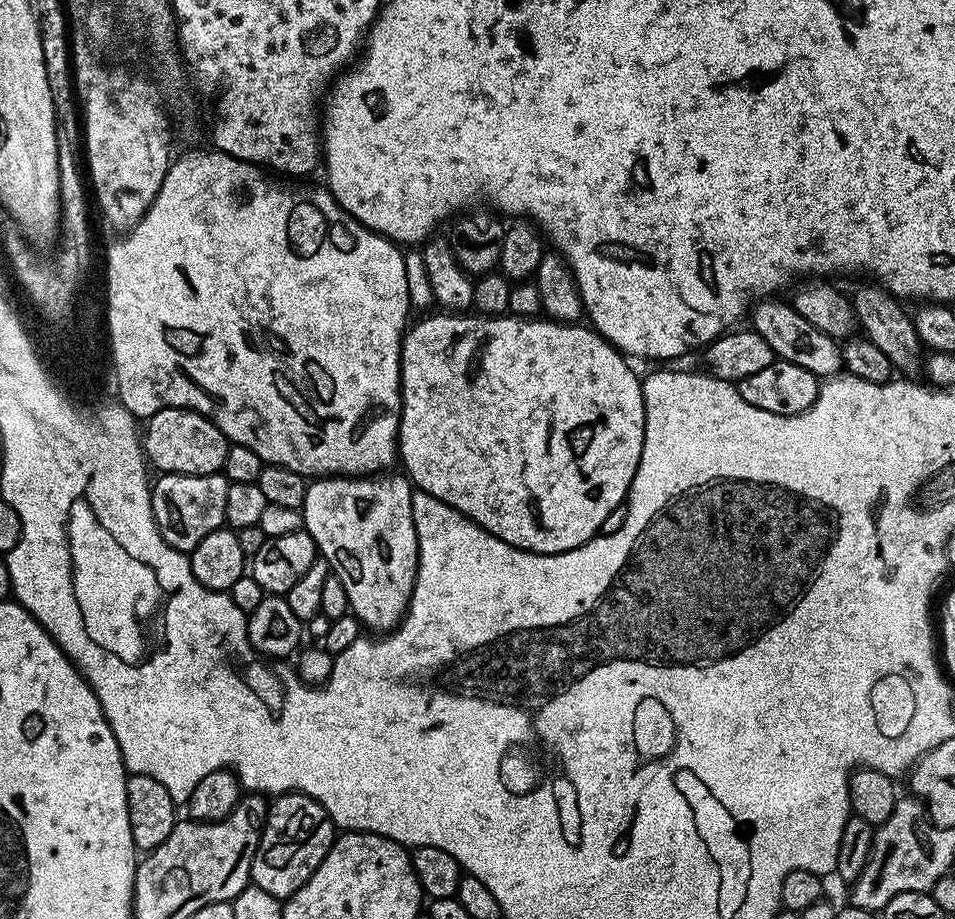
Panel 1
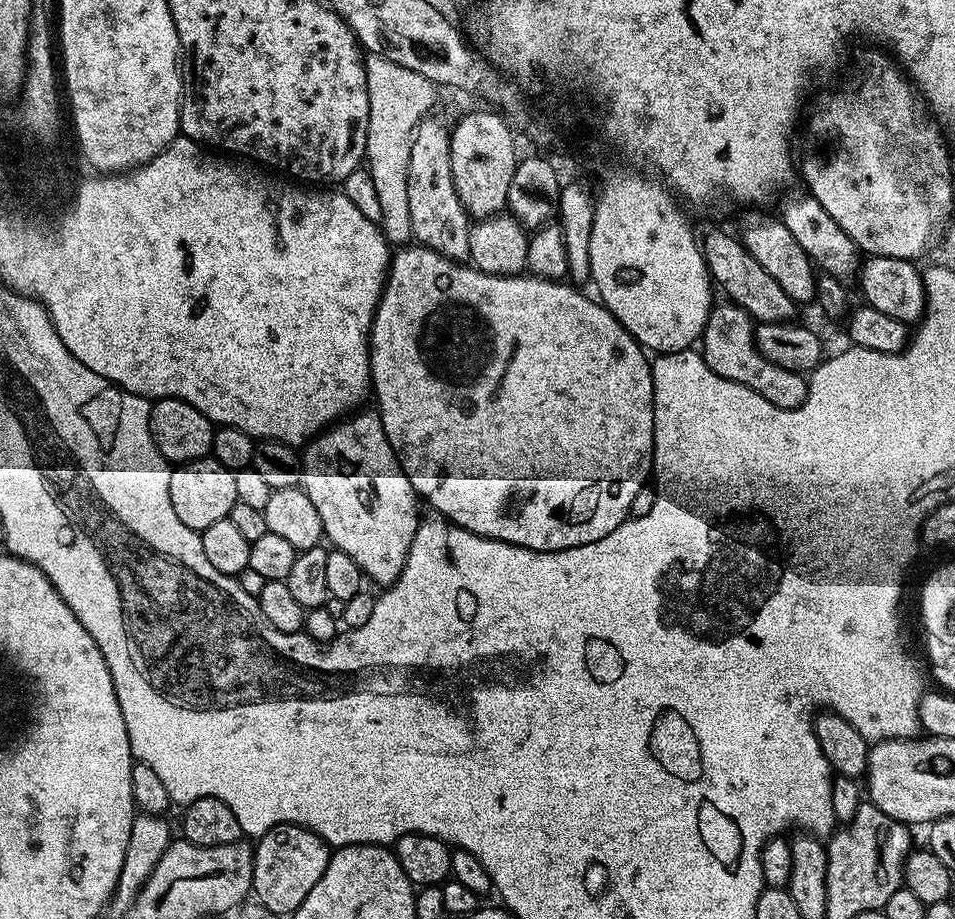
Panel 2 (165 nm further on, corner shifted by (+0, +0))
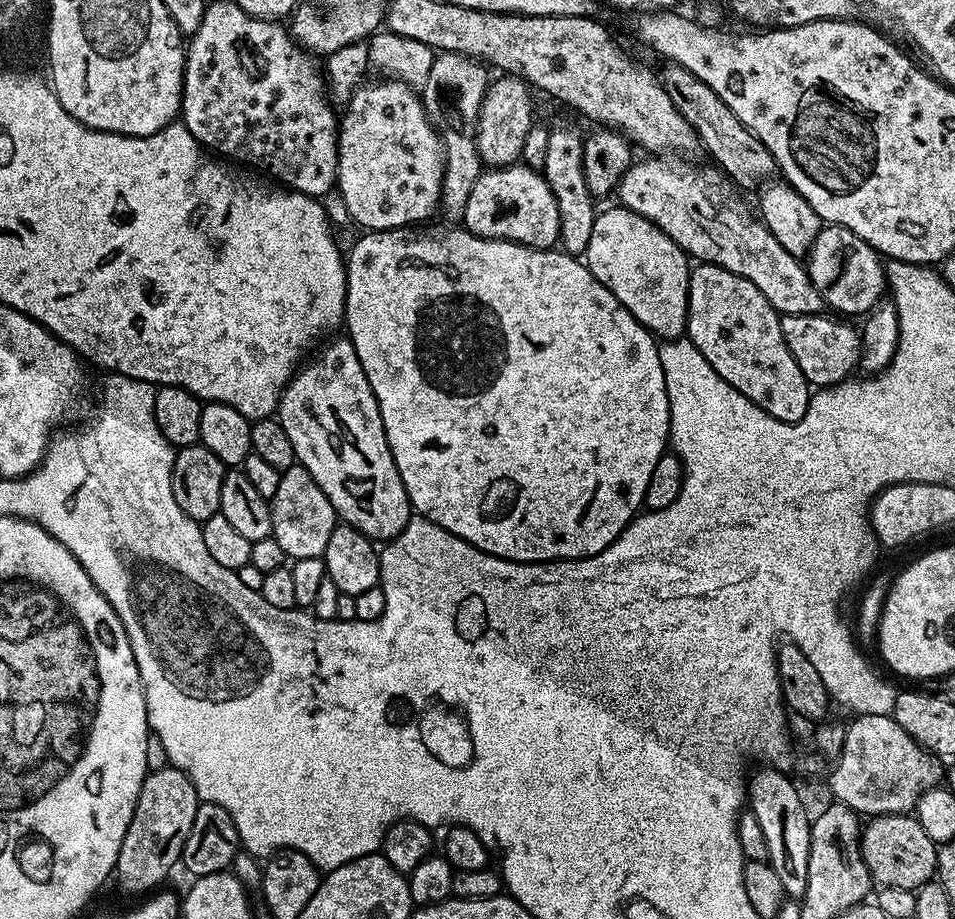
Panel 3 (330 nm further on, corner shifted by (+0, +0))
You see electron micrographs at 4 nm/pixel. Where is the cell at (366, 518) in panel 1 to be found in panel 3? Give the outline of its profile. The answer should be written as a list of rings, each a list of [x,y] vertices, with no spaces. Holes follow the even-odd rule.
[[[347,338],[326,345],[317,360],[310,360],[293,375],[280,395],[278,419],[282,430],[286,430],[294,446],[298,463],[308,471],[310,478],[314,478],[314,482],[318,482],[322,494],[330,498],[330,506],[334,506],[343,523],[357,528],[374,542],[393,540],[408,525],[414,509],[408,501],[406,486],[402,486],[398,466],[394,466],[394,454],[390,454],[382,414],[374,390],[370,390],[366,370],[362,370],[362,362],[358,362],[358,354]]]

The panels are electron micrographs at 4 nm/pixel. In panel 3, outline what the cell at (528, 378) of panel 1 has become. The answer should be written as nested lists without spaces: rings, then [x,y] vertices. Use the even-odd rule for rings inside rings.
[[[409,226],[409,227],[406,227],[406,228],[391,228],[391,229],[390,229],[390,230],[382,230],[382,231],[381,231],[381,232],[369,232],[369,231],[365,231],[365,232],[364,232],[364,233],[363,233],[363,235],[364,235],[364,237],[362,237],[362,238],[361,238],[361,240],[360,240],[360,241],[358,241],[358,242],[357,242],[357,244],[356,244],[356,245],[354,245],[354,246],[353,246],[353,248],[352,248],[352,253],[350,253],[350,254],[349,254],[349,253],[347,253],[347,256],[346,256],[346,267],[347,267],[347,269],[348,269],[348,285],[347,285],[347,286],[346,286],[346,306],[345,306],[345,307],[344,307],[344,318],[343,318],[343,323],[344,323],[344,324],[345,324],[345,325],[346,325],[346,328],[347,328],[347,324],[348,324],[348,332],[346,332],[346,336],[347,336],[347,339],[349,339],[349,340],[351,340],[351,342],[352,342],[352,345],[353,345],[353,346],[354,346],[354,350],[355,350],[355,351],[356,351],[356,353],[357,353],[357,354],[358,354],[358,362],[362,362],[362,370],[366,370],[366,378],[367,378],[367,379],[368,379],[368,381],[369,381],[369,382],[370,382],[370,390],[374,390],[374,398],[375,398],[375,399],[376,399],[376,401],[377,401],[377,402],[378,402],[378,410],[379,410],[379,411],[380,411],[380,413],[381,413],[381,414],[382,414],[382,426],[383,426],[383,427],[384,427],[384,429],[385,429],[385,430],[386,430],[386,442],[387,442],[387,443],[388,443],[388,445],[389,445],[389,446],[390,446],[390,454],[394,454],[394,466],[398,466],[398,474],[399,474],[399,475],[400,475],[400,477],[401,477],[401,478],[402,478],[402,486],[406,486],[406,494],[407,494],[407,495],[408,495],[408,501],[409,501],[409,502],[411,502],[411,503],[412,503],[412,507],[413,507],[413,509],[415,509],[415,511],[416,511],[416,512],[417,512],[417,513],[419,513],[419,515],[421,515],[421,516],[423,516],[423,517],[424,517],[424,519],[425,519],[425,520],[429,520],[429,521],[430,521],[430,522],[434,522],[434,523],[435,523],[435,524],[437,524],[437,525],[438,525],[438,526],[442,526],[442,527],[443,527],[443,528],[445,528],[445,530],[446,530],[446,531],[448,531],[448,532],[449,532],[449,533],[450,533],[450,534],[454,534],[454,535],[455,535],[455,536],[457,536],[457,537],[458,537],[458,538],[462,538],[462,539],[463,539],[463,540],[465,540],[465,541],[466,541],[466,542],[470,542],[470,546],[474,546],[474,547],[475,547],[475,548],[477,548],[477,549],[478,549],[478,550],[482,550],[482,551],[483,551],[483,552],[485,552],[485,553],[486,553],[486,554],[494,554],[494,555],[495,555],[495,556],[497,556],[497,557],[498,557],[498,558],[502,558],[502,559],[503,559],[503,560],[513,560],[513,561],[514,561],[514,562],[518,562],[518,563],[519,563],[519,564],[542,564],[542,563],[544,563],[544,561],[546,561],[546,560],[584,560],[584,559],[586,559],[586,558],[587,558],[587,557],[588,557],[588,556],[593,556],[593,555],[594,555],[594,554],[598,554],[598,553],[599,553],[599,552],[601,552],[601,551],[602,551],[602,550],[606,550],[606,546],[610,546],[610,545],[611,545],[611,544],[612,544],[612,543],[613,543],[613,542],[614,542],[614,541],[616,541],[616,539],[618,539],[618,537],[619,537],[619,536],[620,536],[620,531],[622,531],[622,529],[623,529],[623,528],[624,528],[624,527],[626,527],[626,526],[627,526],[627,525],[628,525],[628,524],[629,524],[629,522],[630,522],[630,521],[632,521],[632,518],[633,518],[633,516],[635,516],[635,515],[637,515],[637,513],[639,513],[639,512],[640,512],[640,511],[641,511],[641,508],[642,508],[642,505],[643,505],[643,502],[644,502],[644,495],[645,495],[645,494],[646,494],[646,486],[650,486],[650,474],[654,474],[654,466],[655,466],[655,465],[656,465],[656,463],[658,463],[658,458],[662,458],[662,457],[663,457],[663,456],[664,456],[664,455],[665,455],[665,453],[666,453],[666,449],[667,449],[667,448],[668,448],[668,447],[669,447],[669,444],[670,444],[670,441],[669,441],[669,439],[668,439],[668,427],[669,427],[669,426],[670,426],[670,406],[669,406],[669,405],[668,405],[668,395],[667,395],[667,394],[666,394],[666,378],[665,378],[665,377],[664,377],[664,375],[663,375],[663,374],[662,374],[662,358],[661,358],[661,357],[660,357],[660,344],[659,344],[659,343],[658,343],[658,340],[657,340],[657,337],[656,337],[656,336],[655,336],[655,335],[653,335],[653,333],[651,333],[651,332],[649,332],[649,331],[648,331],[648,329],[646,329],[646,328],[643,328],[643,326],[641,326],[641,324],[640,324],[640,323],[638,323],[638,322],[637,322],[637,321],[636,321],[636,319],[635,319],[635,318],[634,318],[634,314],[630,314],[630,310],[626,310],[626,306],[622,306],[622,302],[618,302],[618,298],[614,298],[614,294],[613,294],[613,293],[612,293],[612,291],[610,291],[610,289],[609,289],[609,288],[607,288],[607,287],[606,287],[606,286],[602,286],[602,282],[598,282],[598,278],[594,278],[594,274],[593,274],[593,273],[592,273],[592,271],[590,271],[590,270],[589,270],[589,269],[588,269],[588,265],[587,265],[587,263],[585,263],[585,261],[584,261],[584,260],[583,260],[583,259],[580,259],[580,258],[577,258],[577,257],[575,257],[575,256],[571,256],[571,254],[570,254],[570,253],[569,253],[569,252],[565,252],[565,251],[563,251],[563,250],[557,250],[557,249],[556,249],[556,248],[531,248],[531,247],[530,247],[530,246],[526,246],[526,245],[525,245],[525,244],[515,244],[515,243],[514,243],[514,242],[510,242],[510,241],[509,241],[509,240],[491,240],[491,239],[490,239],[490,238],[477,238],[477,236],[475,236],[475,235],[474,235],[474,234],[470,234],[470,233],[469,233],[469,232],[467,232],[467,231],[466,231],[466,230],[465,230],[465,228],[463,228],[463,227],[462,227],[462,226],[444,226],[444,227],[448,227],[448,228],[424,228],[424,227],[428,227],[428,226]]]

